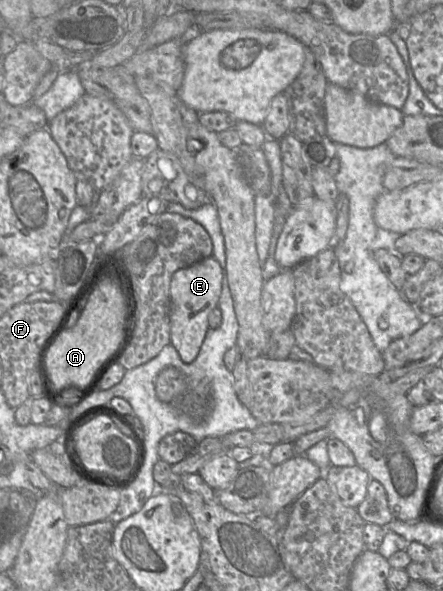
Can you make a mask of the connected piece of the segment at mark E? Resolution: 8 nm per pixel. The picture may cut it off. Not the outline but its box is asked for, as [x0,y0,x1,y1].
[170,256,222,363]

